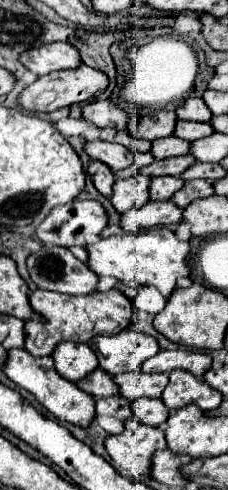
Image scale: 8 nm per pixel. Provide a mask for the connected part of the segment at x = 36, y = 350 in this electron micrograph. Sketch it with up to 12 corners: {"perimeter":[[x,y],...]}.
{"perimeter":[[120,290],[30,294],[26,350],[118,334],[132,318]]}

